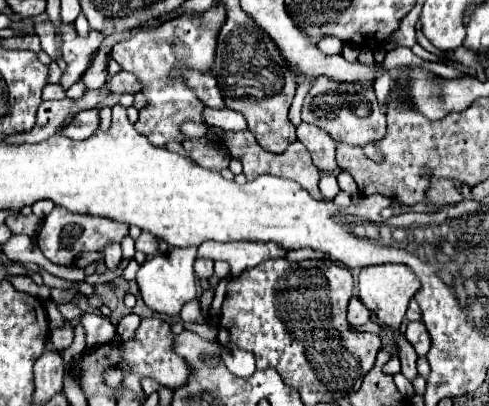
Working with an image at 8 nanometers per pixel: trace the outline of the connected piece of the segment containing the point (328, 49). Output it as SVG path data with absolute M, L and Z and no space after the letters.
M326 37L318 41L318 47L322 53L326 55L334 55L334 53L342 53L342 41L336 37Z

